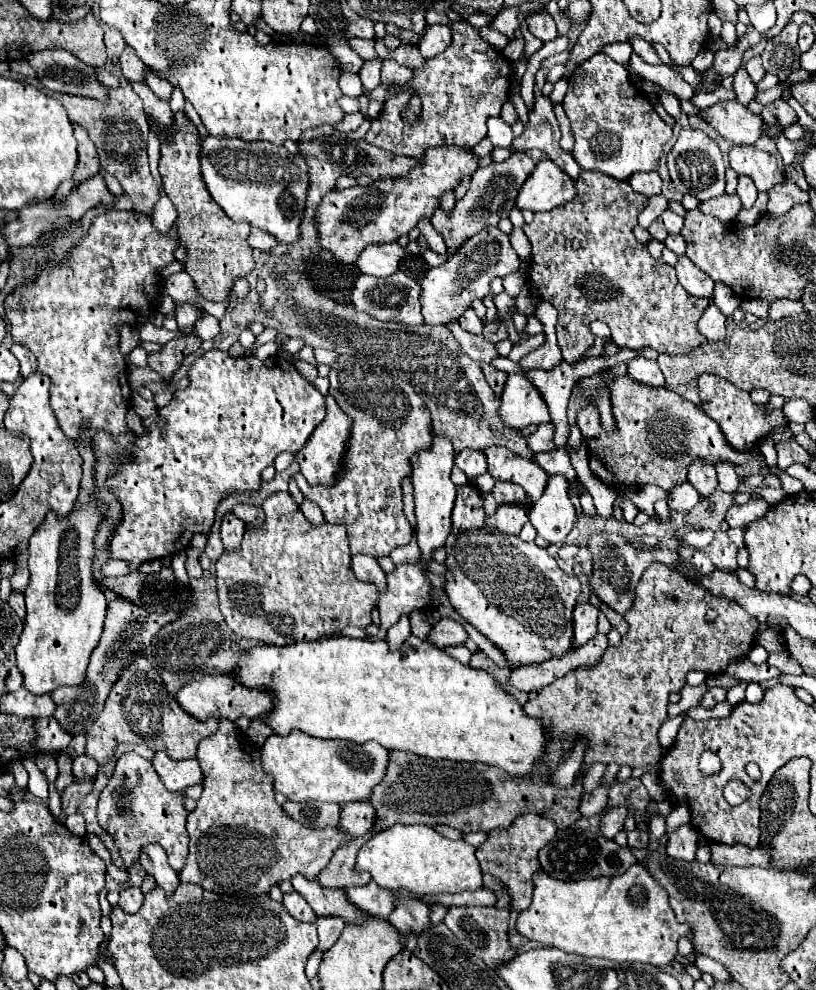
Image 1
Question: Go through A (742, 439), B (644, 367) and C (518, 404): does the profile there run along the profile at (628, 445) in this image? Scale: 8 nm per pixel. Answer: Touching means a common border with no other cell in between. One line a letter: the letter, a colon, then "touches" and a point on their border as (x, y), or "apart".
A: touches (721, 431)
B: touches (644, 383)
C: apart

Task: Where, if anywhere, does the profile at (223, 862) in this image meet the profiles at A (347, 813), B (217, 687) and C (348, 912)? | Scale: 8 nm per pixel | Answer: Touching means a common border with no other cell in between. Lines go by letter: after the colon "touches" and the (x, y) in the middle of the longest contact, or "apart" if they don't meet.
A: touches (345, 832)
B: touches (227, 718)
C: touches (304, 877)

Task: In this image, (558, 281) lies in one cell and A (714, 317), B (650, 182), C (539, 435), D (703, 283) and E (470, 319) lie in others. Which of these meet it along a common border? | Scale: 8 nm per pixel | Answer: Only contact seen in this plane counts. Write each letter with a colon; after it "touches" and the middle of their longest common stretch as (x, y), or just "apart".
A: touches (697, 324)
B: touches (636, 190)
C: apart
D: touches (685, 289)
E: apart

